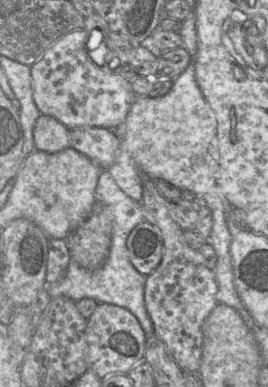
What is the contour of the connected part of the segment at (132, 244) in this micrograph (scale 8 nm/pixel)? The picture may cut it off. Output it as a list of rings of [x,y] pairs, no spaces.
[[[144,221],[129,234],[126,246],[131,264],[142,275],[150,275],[163,256],[163,240],[160,230]]]

